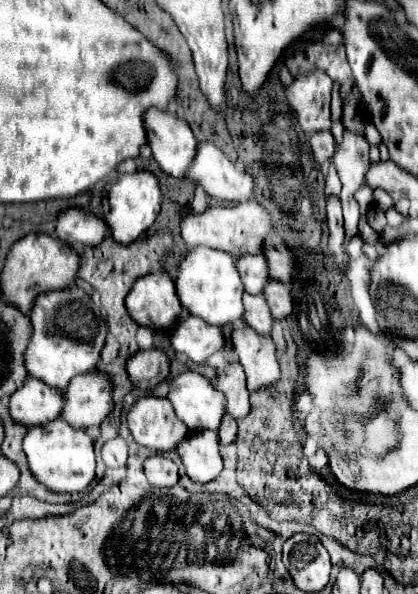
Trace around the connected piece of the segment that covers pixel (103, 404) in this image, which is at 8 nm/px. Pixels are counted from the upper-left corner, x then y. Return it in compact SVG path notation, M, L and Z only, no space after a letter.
M104 371L84 373L74 377L66 389L66 405L62 409L62 417L76 429L88 429L100 425L112 411L114 383L112 377Z

